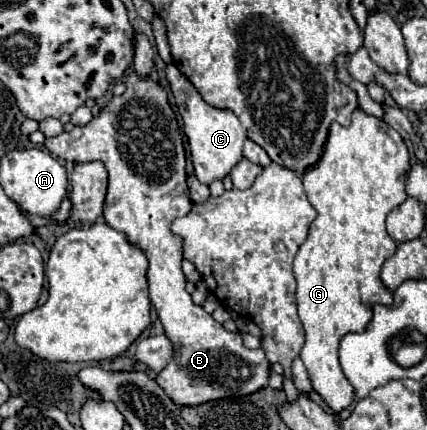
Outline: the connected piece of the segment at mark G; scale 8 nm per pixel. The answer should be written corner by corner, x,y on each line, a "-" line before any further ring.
356,109
348,129
338,123
330,127
322,159
302,177
308,201
318,211
318,217
312,221
308,239
300,245
294,257
294,277
298,283
296,303
306,331
306,343
300,351
300,359
308,369
314,391
334,413
340,413
354,401
354,387
348,383
338,363
340,337
344,337
344,333
360,333
360,329
372,321
372,305
392,305
392,293
380,281
380,269
384,261
394,255
398,245
386,233
384,221
386,215
408,197
404,191
404,181
410,169
410,153
402,137
390,131
390,125
386,125
382,119
370,117
362,109

